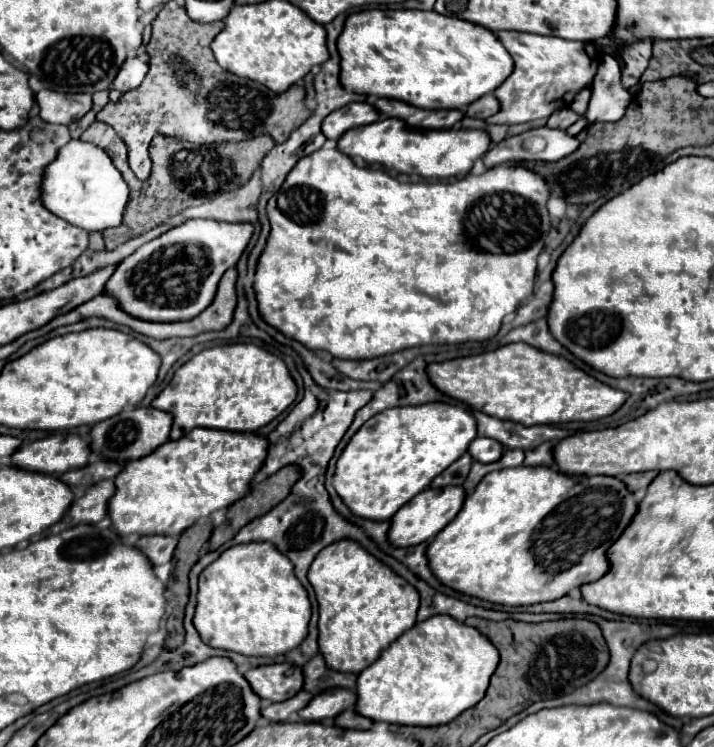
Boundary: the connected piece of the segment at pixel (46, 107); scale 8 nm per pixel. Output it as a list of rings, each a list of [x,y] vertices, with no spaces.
[[[42,89],[36,93],[36,103],[40,105],[40,117],[48,123],[68,125],[92,107],[92,97],[88,93],[60,93],[52,89]]]

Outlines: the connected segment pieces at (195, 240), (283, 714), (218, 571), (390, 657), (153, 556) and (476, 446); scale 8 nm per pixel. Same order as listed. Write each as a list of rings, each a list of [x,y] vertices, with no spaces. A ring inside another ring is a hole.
[[[188,219],[126,257],[106,283],[104,291],[112,293],[120,307],[138,319],[160,323],[188,321],[212,303],[220,277],[238,263],[252,233],[252,223]],[[188,245],[194,245],[194,251],[198,249],[200,255],[188,255]]]
[[[300,691],[298,695],[294,695],[288,701],[280,701],[280,703],[272,703],[270,707],[264,707],[262,715],[270,721],[288,721],[294,713],[304,709],[312,701],[312,697],[314,695],[308,693],[308,691]]]
[[[268,541],[232,545],[200,573],[198,587],[194,625],[210,647],[254,657],[278,657],[296,649],[308,635],[312,617],[308,593],[296,579],[290,559]]]
[[[432,615],[430,619],[416,623],[394,643],[390,643],[390,647],[386,647],[382,655],[370,667],[366,667],[366,671],[358,675],[356,711],[374,721],[396,723],[396,725],[432,727],[450,723],[462,711],[474,707],[484,697],[488,681],[498,667],[498,661],[500,661],[498,649],[486,635],[480,635],[478,629],[458,623],[450,615]]]
[[[144,535],[136,543],[136,547],[148,555],[154,565],[164,565],[172,559],[172,553],[178,545],[178,537],[172,535]]]
[[[476,437],[474,443],[470,443],[470,455],[480,461],[480,463],[494,463],[504,455],[506,447],[502,443],[498,443],[496,439],[488,439],[488,437]]]

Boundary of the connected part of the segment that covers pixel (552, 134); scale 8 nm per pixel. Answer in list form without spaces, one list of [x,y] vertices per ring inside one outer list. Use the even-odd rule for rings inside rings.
[[[538,127],[496,143],[482,159],[486,167],[506,161],[558,161],[578,149],[578,139],[562,129]]]

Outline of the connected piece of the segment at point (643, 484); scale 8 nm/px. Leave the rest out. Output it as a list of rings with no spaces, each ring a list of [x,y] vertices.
[[[646,471],[646,473],[636,473],[636,475],[626,475],[626,477],[622,477],[622,481],[628,485],[630,491],[644,493],[656,475],[658,475],[656,471]]]

